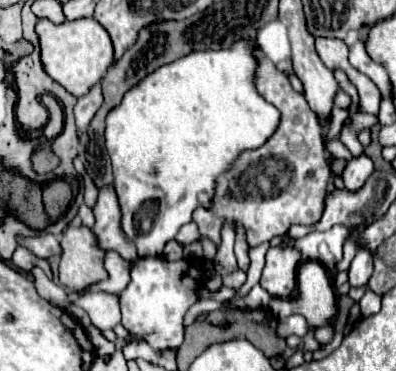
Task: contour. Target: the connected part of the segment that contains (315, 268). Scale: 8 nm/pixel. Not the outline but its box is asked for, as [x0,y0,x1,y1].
[269,260,337,328]

